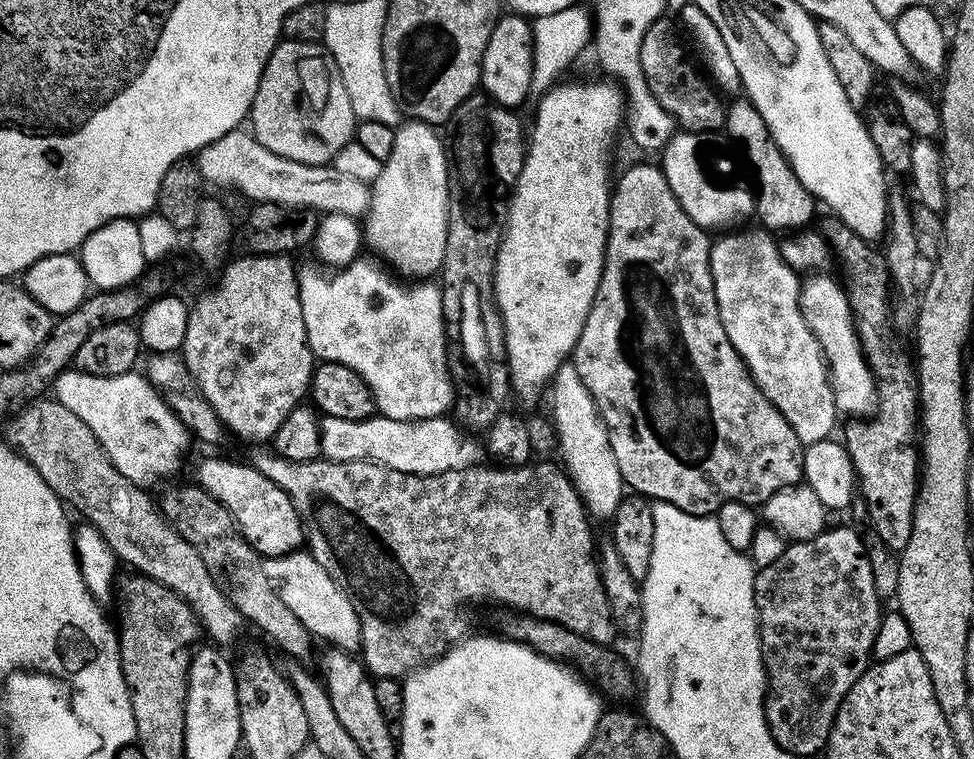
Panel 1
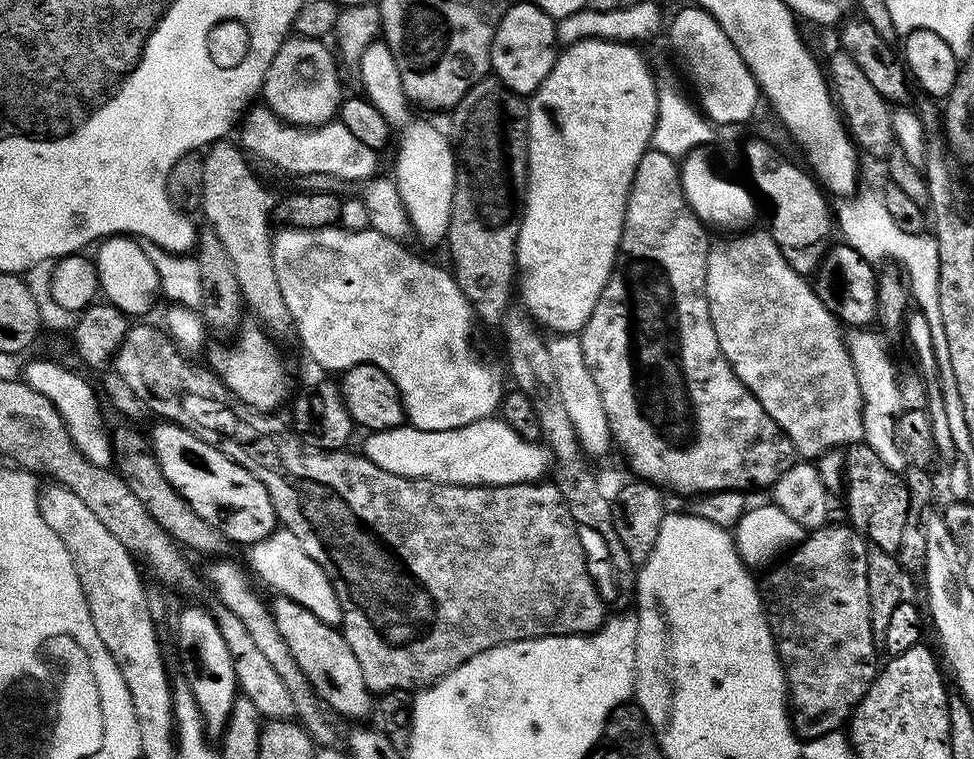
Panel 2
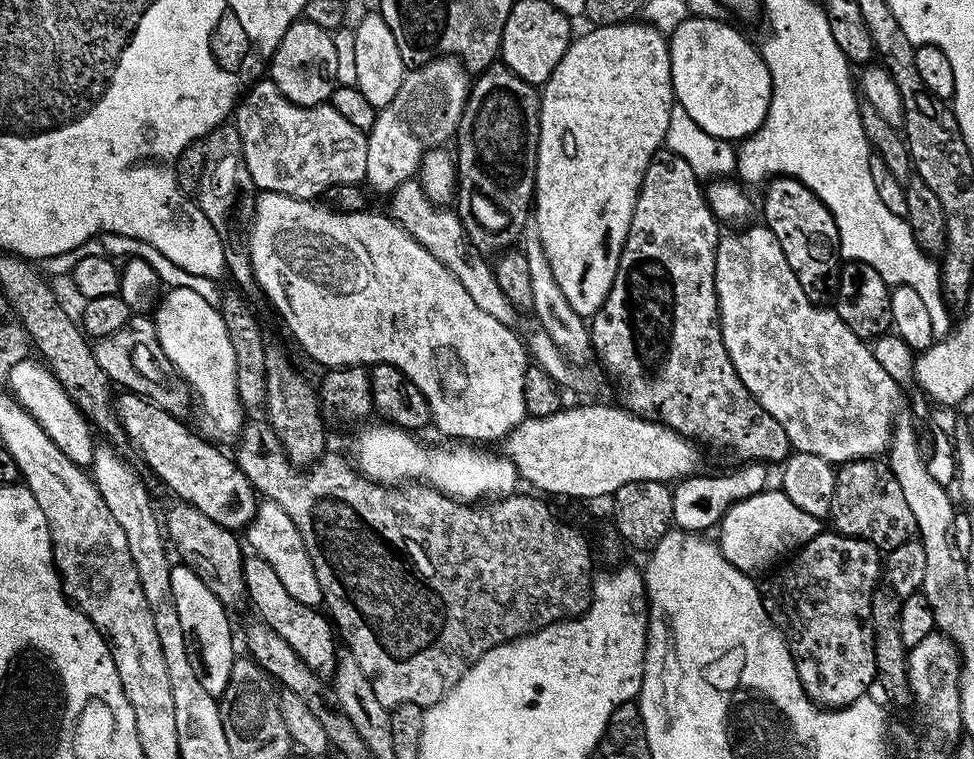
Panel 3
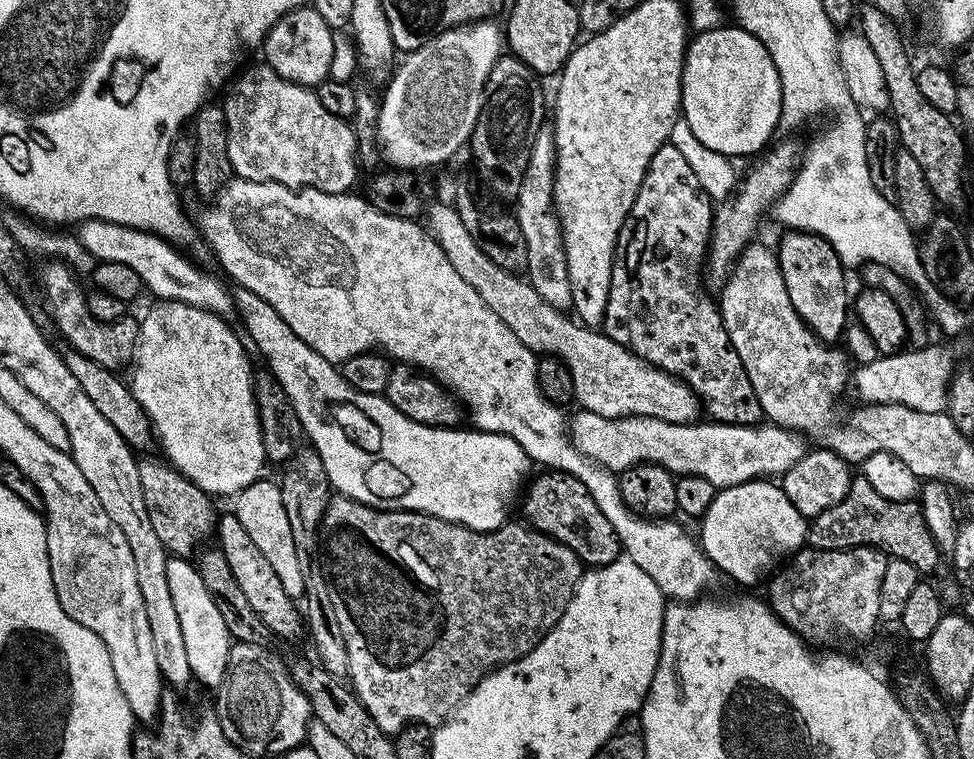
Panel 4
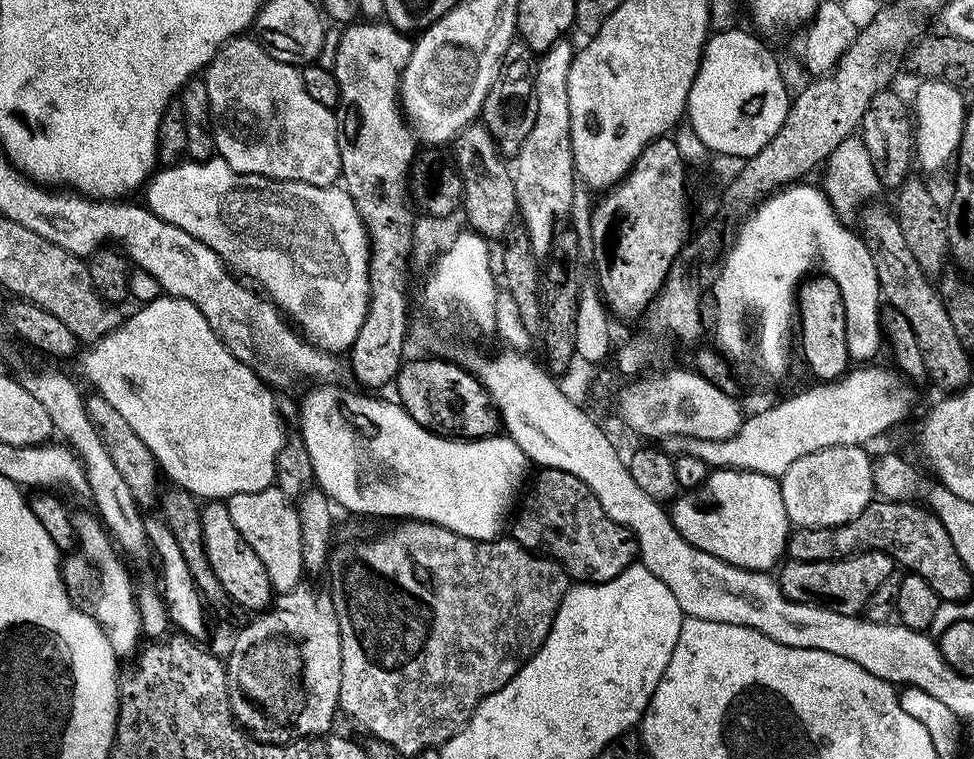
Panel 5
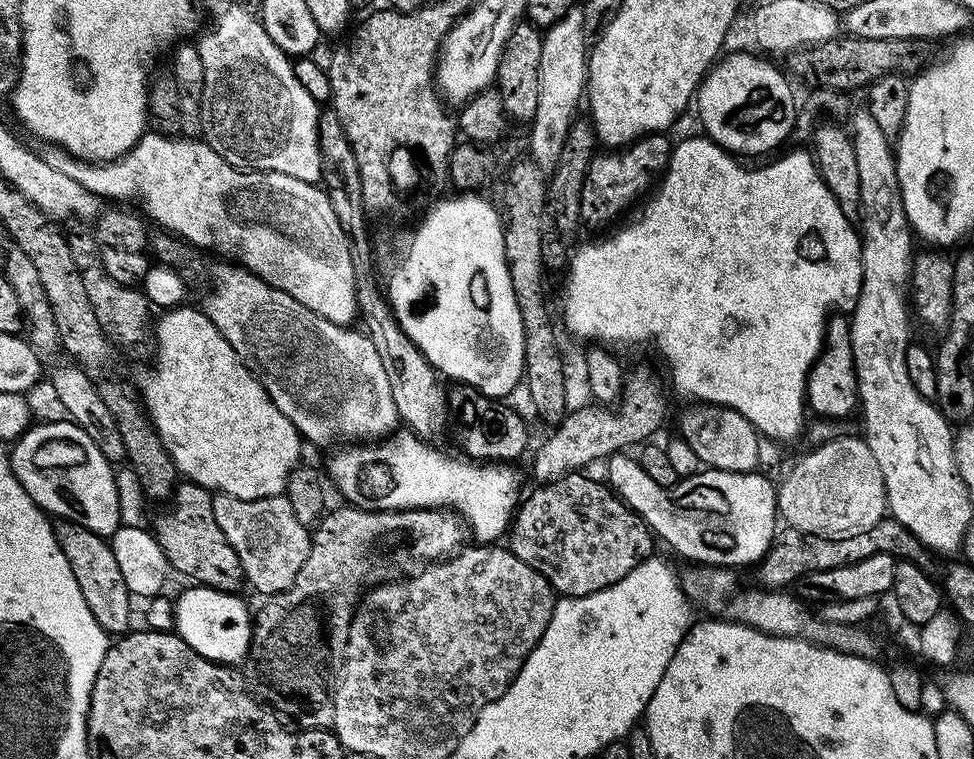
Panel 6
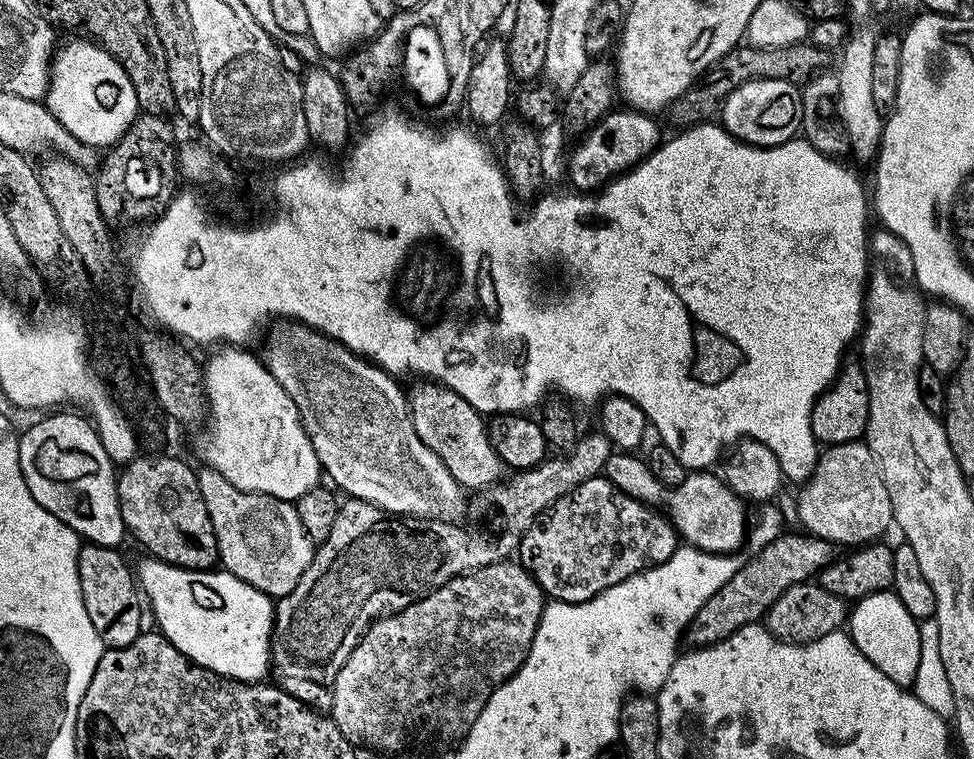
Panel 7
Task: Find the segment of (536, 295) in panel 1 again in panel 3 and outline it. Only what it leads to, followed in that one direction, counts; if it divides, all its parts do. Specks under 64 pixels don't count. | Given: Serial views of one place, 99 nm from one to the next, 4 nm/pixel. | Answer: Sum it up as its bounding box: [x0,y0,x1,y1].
[534,22,674,318]

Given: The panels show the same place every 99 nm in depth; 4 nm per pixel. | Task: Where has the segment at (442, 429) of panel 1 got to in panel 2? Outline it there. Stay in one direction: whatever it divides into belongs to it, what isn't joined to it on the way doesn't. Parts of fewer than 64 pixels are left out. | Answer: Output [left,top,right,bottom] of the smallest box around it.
[362,418,550,484]

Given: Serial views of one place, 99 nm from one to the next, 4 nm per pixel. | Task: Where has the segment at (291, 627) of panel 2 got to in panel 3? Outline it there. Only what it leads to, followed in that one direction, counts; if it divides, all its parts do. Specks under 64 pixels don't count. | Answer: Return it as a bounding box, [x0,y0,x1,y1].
[244,554,338,678]

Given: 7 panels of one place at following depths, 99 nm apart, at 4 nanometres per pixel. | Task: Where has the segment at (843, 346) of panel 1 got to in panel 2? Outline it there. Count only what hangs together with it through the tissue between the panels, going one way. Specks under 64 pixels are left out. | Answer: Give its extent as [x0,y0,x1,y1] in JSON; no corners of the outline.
[846,330,906,473]

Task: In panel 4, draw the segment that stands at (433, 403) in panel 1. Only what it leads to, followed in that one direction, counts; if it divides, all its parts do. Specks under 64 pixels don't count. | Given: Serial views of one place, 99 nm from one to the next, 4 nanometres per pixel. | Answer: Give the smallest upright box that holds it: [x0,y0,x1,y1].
[198,178,718,602]

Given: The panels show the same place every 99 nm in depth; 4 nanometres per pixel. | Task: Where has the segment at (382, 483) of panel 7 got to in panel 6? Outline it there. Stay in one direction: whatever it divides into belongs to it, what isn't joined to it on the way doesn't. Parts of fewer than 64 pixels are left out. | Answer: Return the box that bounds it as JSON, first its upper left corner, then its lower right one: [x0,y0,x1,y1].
[202,262,401,444]

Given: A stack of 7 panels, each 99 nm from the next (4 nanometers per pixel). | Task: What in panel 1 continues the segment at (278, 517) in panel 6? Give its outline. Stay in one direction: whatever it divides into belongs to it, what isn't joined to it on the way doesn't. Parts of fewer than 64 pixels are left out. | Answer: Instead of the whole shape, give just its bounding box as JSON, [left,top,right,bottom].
[263,550,362,653]

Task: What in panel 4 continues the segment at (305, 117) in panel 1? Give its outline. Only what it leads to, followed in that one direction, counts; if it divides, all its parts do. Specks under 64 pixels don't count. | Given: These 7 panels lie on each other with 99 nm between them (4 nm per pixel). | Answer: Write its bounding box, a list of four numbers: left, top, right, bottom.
[262,6,334,89]

